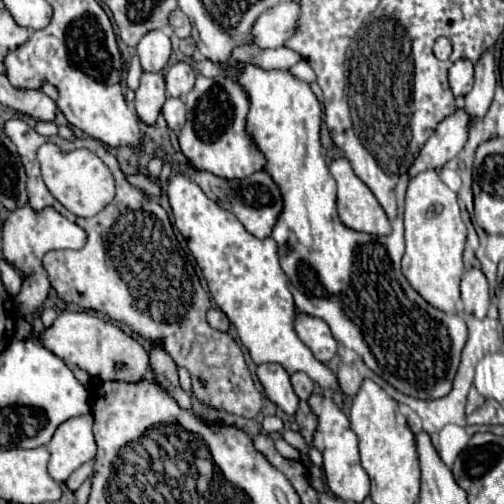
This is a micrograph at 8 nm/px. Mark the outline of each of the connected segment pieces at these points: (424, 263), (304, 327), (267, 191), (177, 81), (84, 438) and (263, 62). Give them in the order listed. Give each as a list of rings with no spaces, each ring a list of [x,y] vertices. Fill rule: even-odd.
[[[428,169],[410,179],[404,201],[406,251],[402,257],[402,273],[432,307],[448,313],[460,301],[458,285],[464,273],[462,251],[466,241],[466,227],[460,217],[456,193],[444,185],[436,171]]]
[[[298,313],[294,319],[294,329],[298,337],[312,349],[318,361],[326,363],[336,355],[338,343],[334,341],[330,327],[322,319],[306,315],[306,313]]]
[[[184,161],[184,163],[178,163],[178,175],[186,175],[194,183],[198,183],[198,187],[212,201],[216,201],[222,209],[234,213],[240,219],[240,223],[246,227],[246,231],[258,239],[264,239],[270,235],[274,219],[282,211],[282,197],[278,193],[276,183],[270,179],[270,175],[266,171],[256,171],[254,175],[250,175],[246,179],[224,179],[224,177],[216,177],[208,171],[200,171],[190,161]]]
[[[174,63],[166,73],[166,95],[184,97],[192,91],[196,81],[196,71],[188,63]]]
[[[80,415],[64,421],[56,429],[46,449],[50,451],[50,477],[58,483],[66,481],[80,465],[92,461],[96,455],[96,443],[92,437],[92,415]]]
[[[240,47],[234,49],[232,55],[238,63],[256,63],[262,69],[290,69],[298,61],[302,61],[302,55],[298,55],[294,49],[288,47],[278,47],[278,49],[258,49],[258,47]]]

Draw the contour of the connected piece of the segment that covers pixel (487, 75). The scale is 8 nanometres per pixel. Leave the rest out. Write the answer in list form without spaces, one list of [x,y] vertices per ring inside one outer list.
[[[488,47],[482,57],[474,65],[474,89],[464,97],[464,109],[474,117],[474,121],[482,119],[486,115],[496,87],[496,75],[494,75],[494,47]]]

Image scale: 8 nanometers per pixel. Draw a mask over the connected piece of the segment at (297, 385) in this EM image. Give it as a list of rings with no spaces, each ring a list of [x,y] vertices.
[[[292,373],[290,381],[292,381],[292,387],[294,387],[294,393],[300,399],[308,399],[310,393],[314,391],[314,381],[306,373]]]

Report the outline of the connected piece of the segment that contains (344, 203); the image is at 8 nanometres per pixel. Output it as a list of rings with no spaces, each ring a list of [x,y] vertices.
[[[346,157],[336,159],[330,165],[330,173],[338,183],[338,215],[342,223],[354,231],[364,231],[372,235],[388,235],[390,221],[376,201],[374,193],[364,181],[356,177],[352,165]]]

